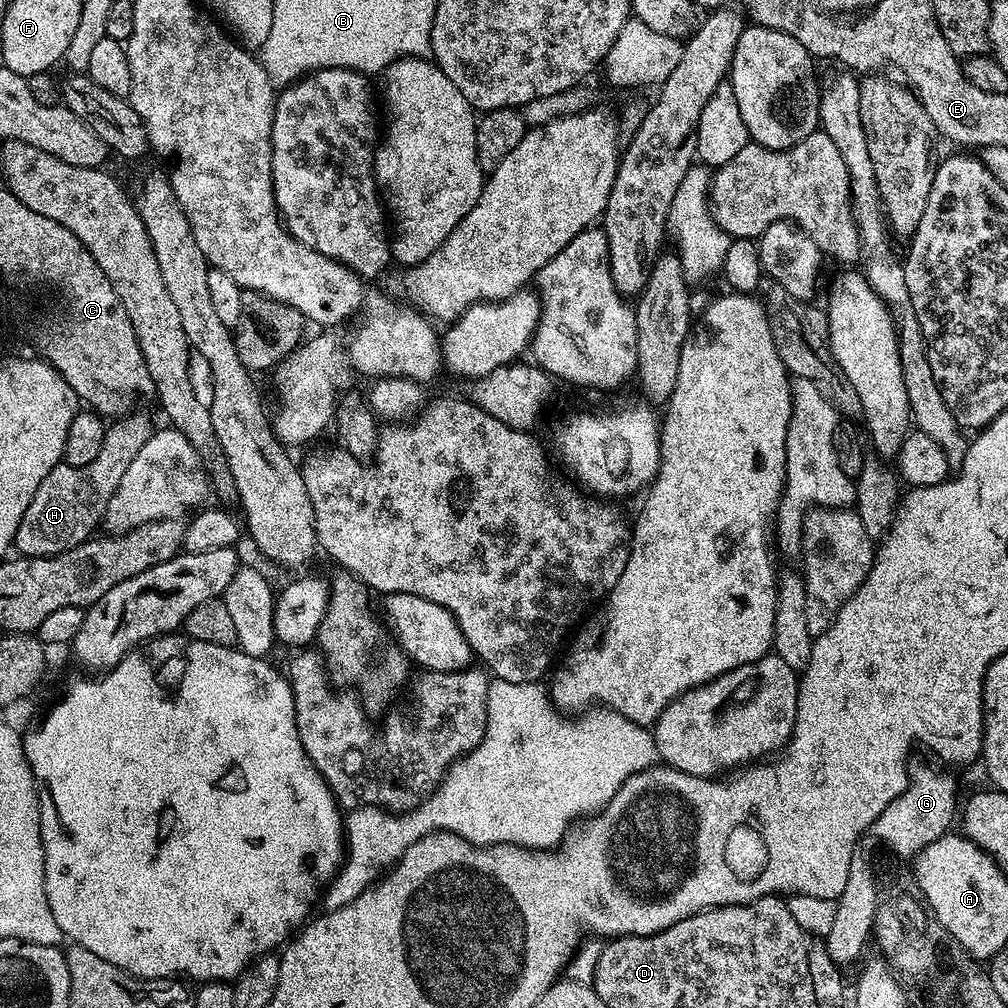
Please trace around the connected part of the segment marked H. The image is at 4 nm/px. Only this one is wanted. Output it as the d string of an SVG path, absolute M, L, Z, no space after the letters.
M128 416L117 424L109 423L104 429L104 445L98 450L98 458L90 466L82 466L71 473L69 480L60 480L59 467L50 470L42 478L42 486L34 490L26 514L16 531L14 548L21 557L57 556L74 546L84 544L93 535L95 528L101 527L104 511L110 498L126 474L126 466L134 462L134 454L152 437L154 425L144 416Z

